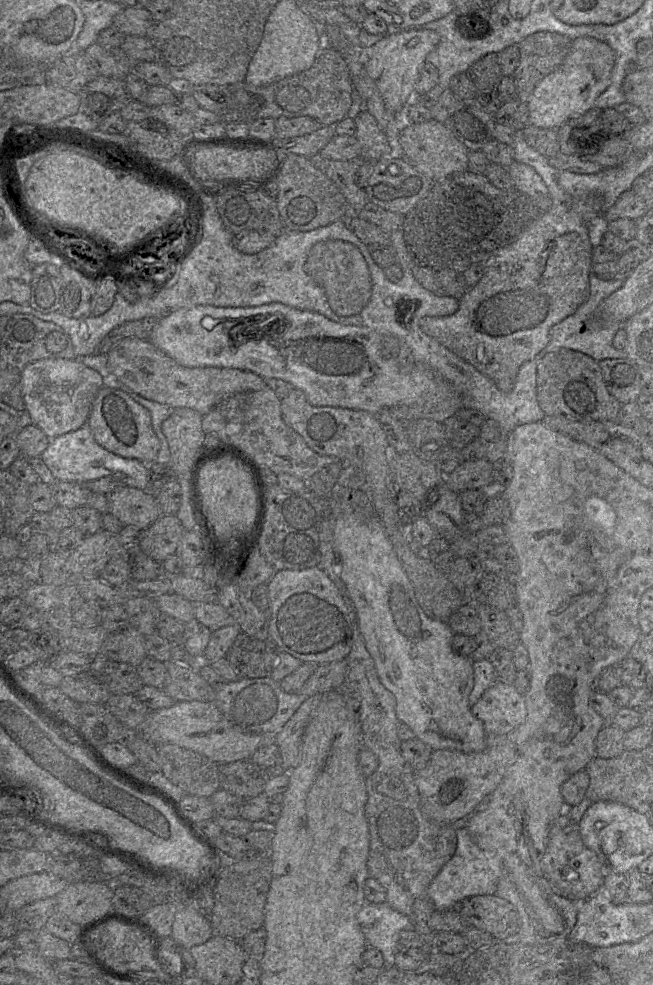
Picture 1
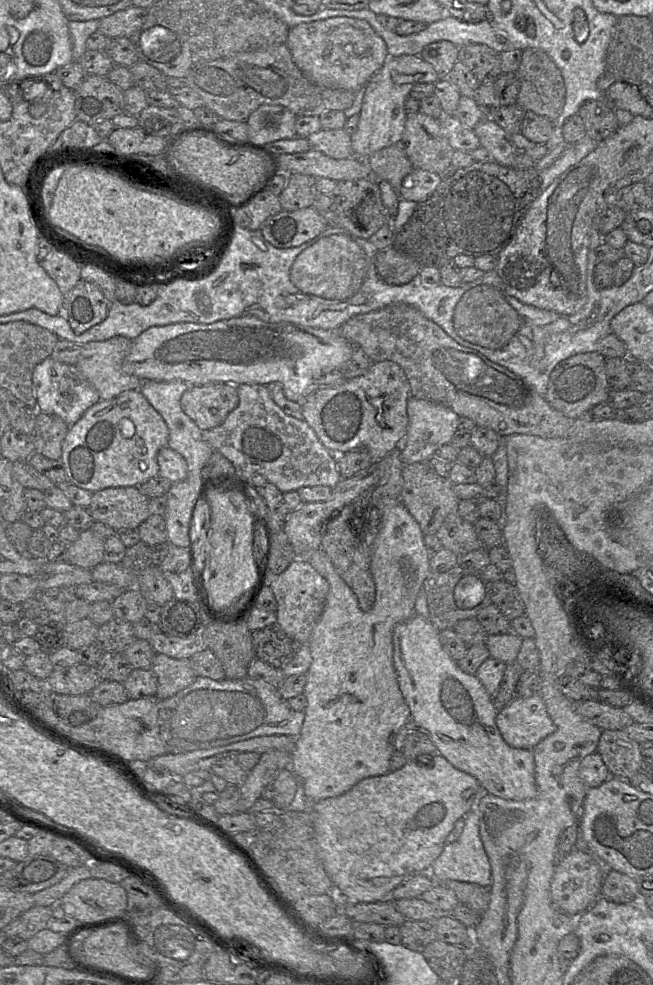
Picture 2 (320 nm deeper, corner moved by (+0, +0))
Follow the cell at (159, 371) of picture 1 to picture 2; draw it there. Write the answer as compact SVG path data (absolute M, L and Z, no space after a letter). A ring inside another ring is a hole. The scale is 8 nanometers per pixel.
M115 336L105 341L92 341L82 345L82 353L75 367L98 391L100 400L109 400L127 390L138 390L143 381L124 370L124 361L132 348L133 340Z

